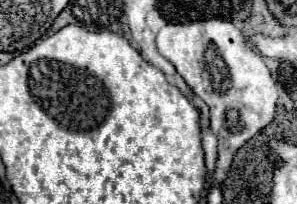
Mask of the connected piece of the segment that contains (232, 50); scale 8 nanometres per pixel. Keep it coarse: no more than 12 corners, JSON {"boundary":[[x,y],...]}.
{"boundary":[[230,20],[166,24],[156,48],[210,106],[222,184],[274,118],[264,58]]}

